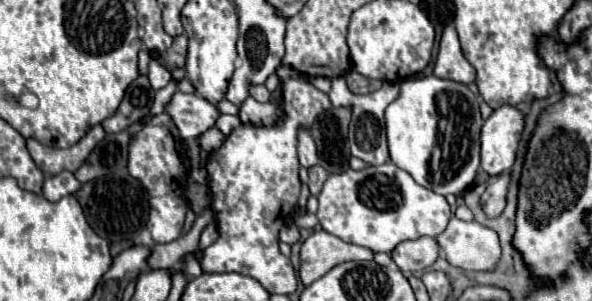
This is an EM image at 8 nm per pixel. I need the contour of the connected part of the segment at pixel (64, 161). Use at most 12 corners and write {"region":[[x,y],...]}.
{"region":[[97,124],[65,150],[27,138],[33,162],[45,176],[75,172],[93,144],[105,138]]}

